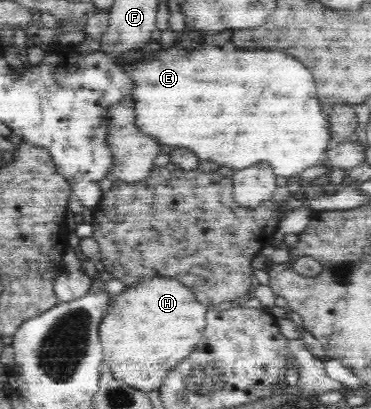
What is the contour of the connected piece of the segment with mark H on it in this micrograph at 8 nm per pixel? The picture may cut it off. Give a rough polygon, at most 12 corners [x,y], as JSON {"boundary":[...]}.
{"boundary":[[175,279],[113,295],[99,326],[115,379],[146,393],[204,337]]}

